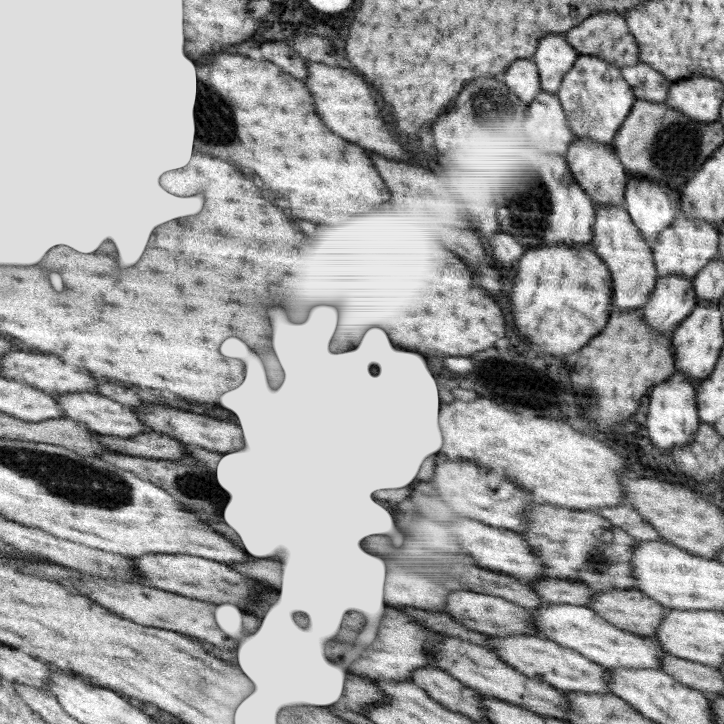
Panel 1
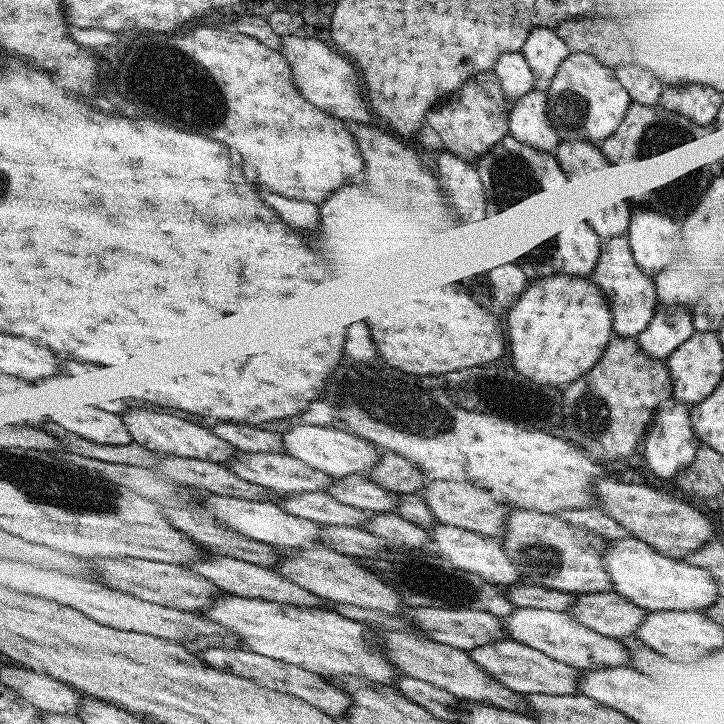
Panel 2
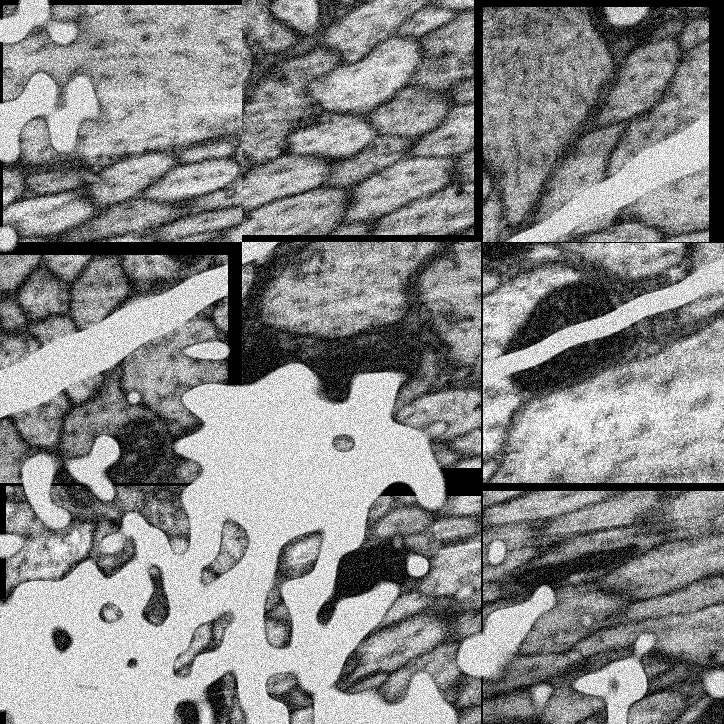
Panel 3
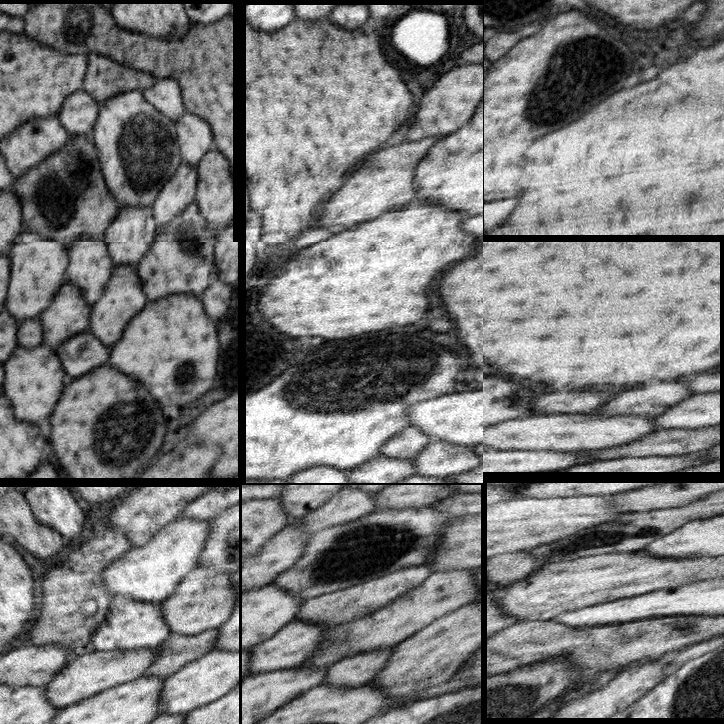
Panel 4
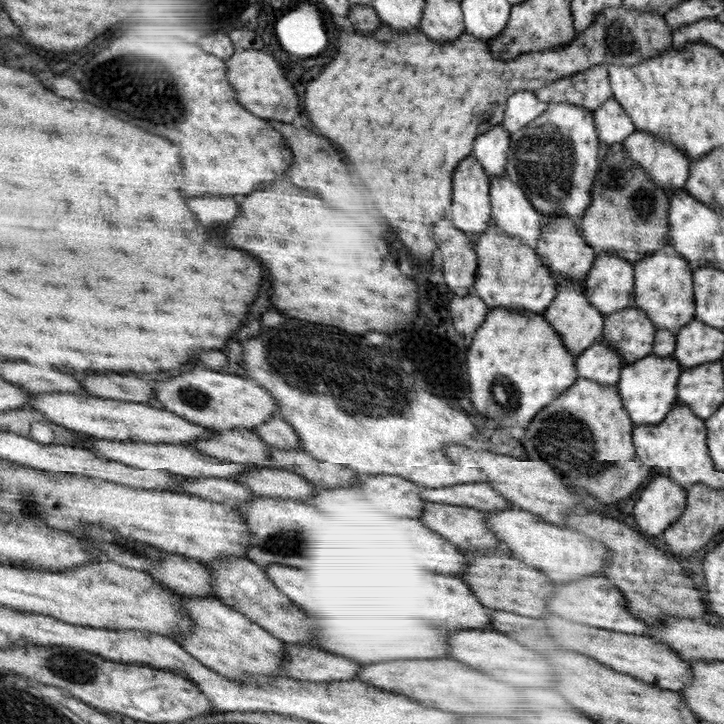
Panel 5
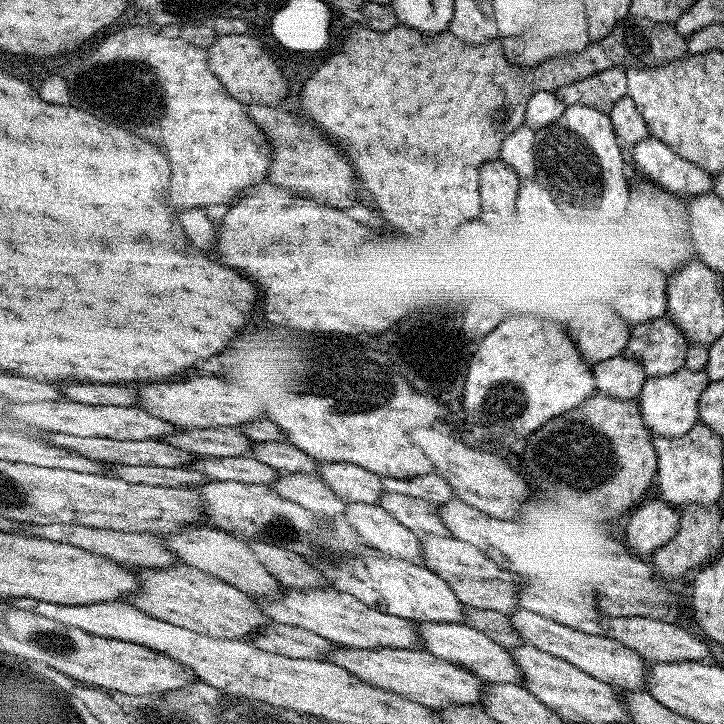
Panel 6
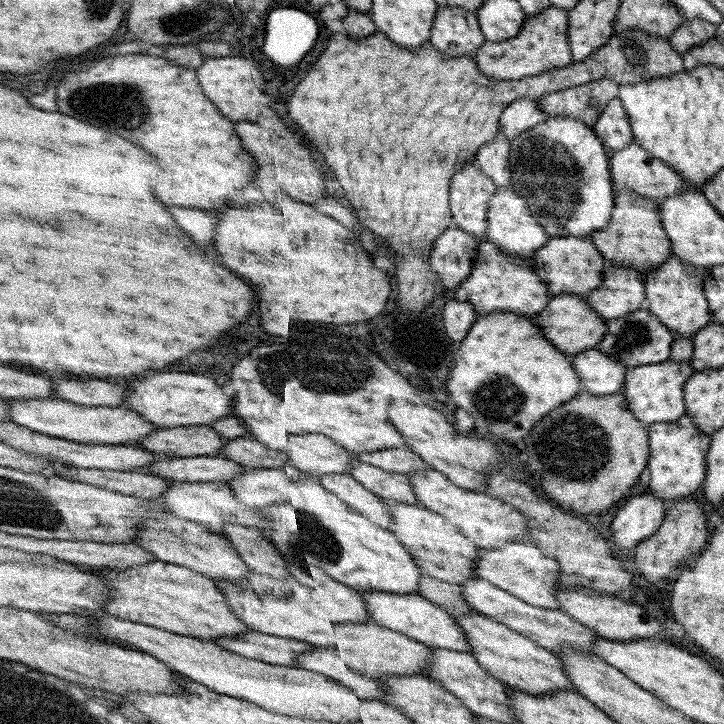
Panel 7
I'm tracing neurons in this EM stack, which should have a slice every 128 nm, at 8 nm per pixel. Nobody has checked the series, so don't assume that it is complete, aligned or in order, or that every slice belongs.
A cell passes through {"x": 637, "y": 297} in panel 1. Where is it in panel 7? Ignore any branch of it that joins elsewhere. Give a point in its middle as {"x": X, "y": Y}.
{"x": 572, "y": 326}

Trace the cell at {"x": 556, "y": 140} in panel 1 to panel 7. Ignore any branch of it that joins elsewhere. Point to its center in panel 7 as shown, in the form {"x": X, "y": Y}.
{"x": 511, "y": 226}

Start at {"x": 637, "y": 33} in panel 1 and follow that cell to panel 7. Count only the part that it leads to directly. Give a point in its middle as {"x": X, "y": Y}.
{"x": 695, "y": 123}

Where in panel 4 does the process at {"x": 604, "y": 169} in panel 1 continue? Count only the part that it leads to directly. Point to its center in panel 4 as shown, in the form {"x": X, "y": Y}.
{"x": 128, "y": 238}

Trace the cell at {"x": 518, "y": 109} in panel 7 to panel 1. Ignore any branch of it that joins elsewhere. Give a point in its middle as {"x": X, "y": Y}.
{"x": 555, "y": 57}

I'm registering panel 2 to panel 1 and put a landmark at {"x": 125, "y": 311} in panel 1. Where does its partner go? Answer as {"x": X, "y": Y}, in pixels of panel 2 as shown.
{"x": 119, "y": 294}

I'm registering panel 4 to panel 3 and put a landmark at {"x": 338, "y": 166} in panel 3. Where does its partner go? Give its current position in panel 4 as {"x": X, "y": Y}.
{"x": 121, "y": 667}

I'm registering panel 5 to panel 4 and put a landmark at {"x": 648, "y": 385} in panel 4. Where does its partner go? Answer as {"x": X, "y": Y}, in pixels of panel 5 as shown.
{"x": 66, "y": 370}

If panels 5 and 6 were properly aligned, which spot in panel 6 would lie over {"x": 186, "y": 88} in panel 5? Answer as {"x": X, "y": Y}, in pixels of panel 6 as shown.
{"x": 183, "y": 85}

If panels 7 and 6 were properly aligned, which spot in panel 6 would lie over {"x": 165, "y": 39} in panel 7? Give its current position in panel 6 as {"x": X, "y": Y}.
{"x": 163, "y": 17}

